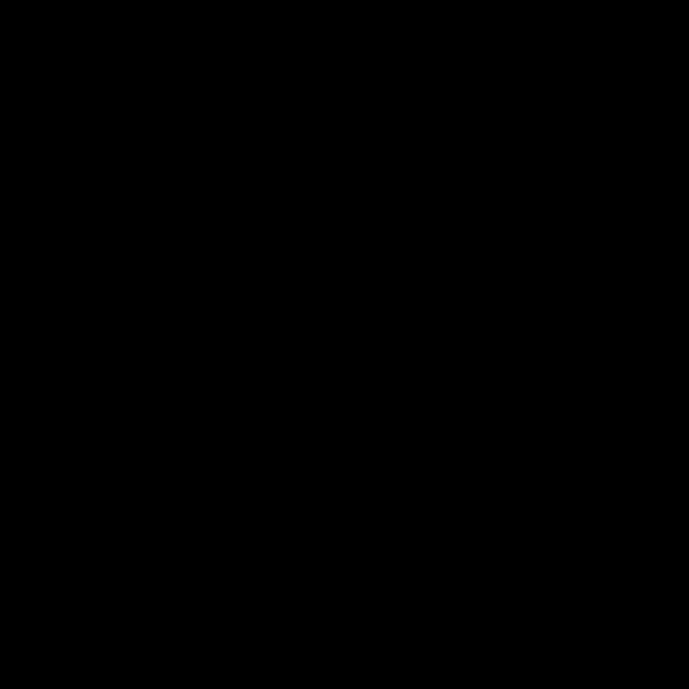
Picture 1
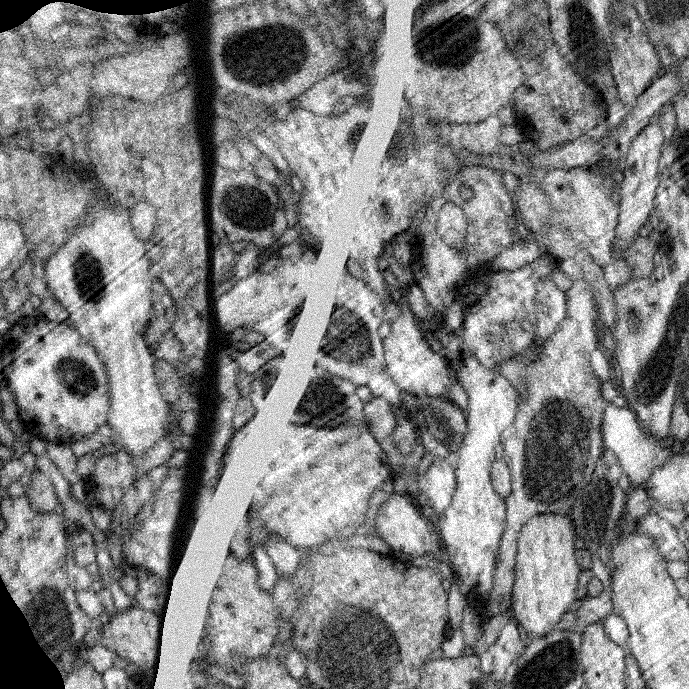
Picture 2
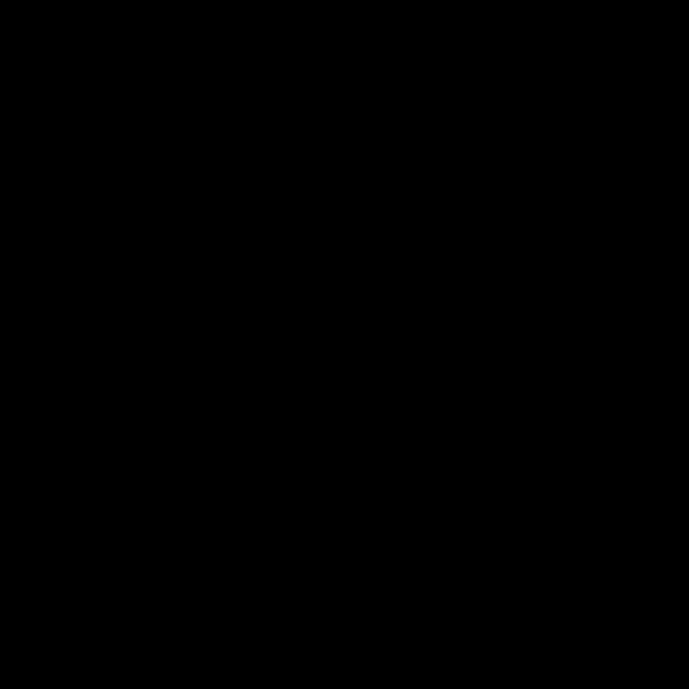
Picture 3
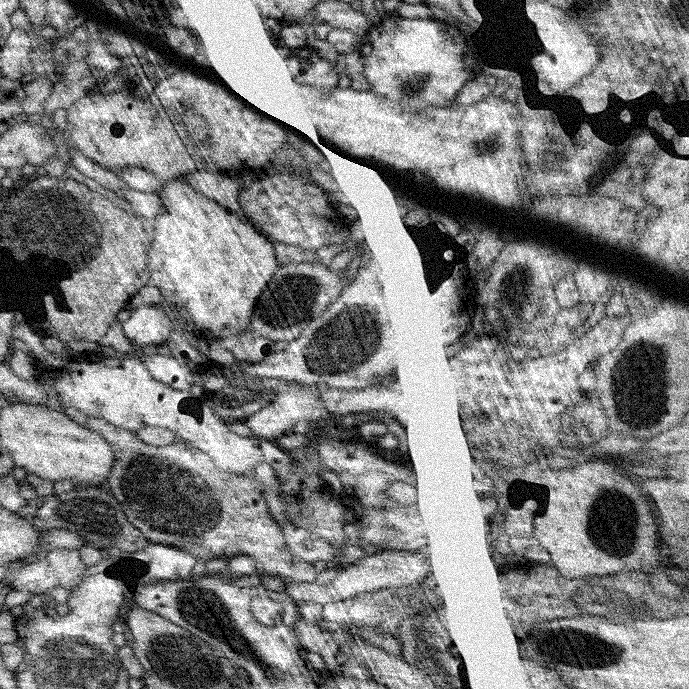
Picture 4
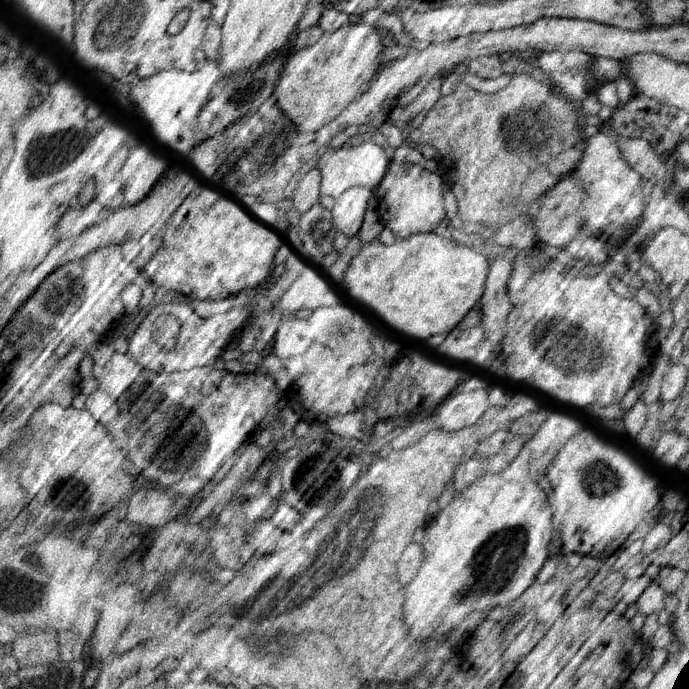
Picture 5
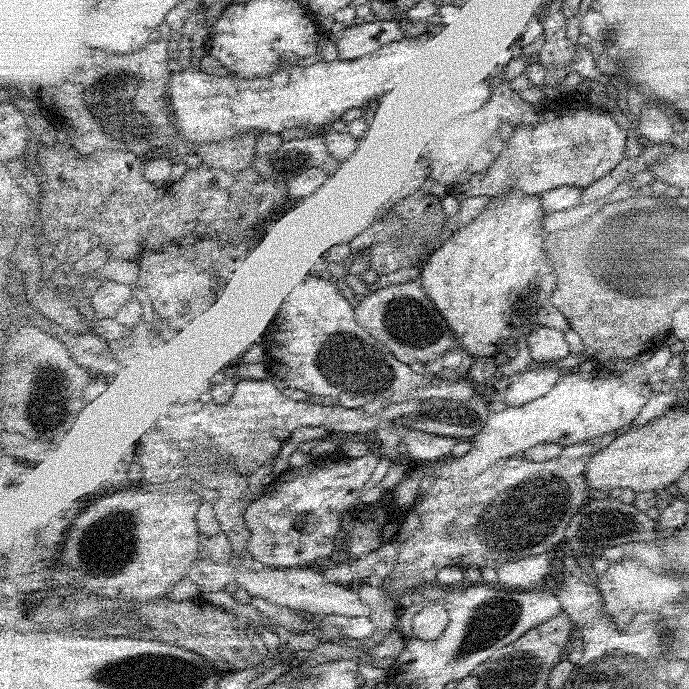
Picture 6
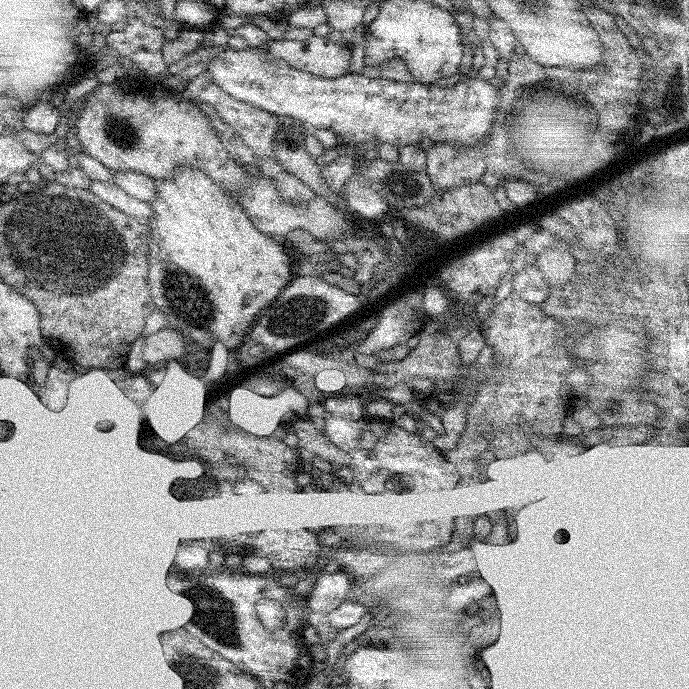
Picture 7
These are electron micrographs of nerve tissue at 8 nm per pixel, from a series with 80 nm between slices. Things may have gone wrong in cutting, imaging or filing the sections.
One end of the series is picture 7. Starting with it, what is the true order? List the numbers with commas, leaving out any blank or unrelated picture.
7, 6, 4, 2, 5

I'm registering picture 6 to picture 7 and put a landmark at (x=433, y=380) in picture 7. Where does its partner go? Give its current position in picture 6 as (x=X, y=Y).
(x=267, y=419)

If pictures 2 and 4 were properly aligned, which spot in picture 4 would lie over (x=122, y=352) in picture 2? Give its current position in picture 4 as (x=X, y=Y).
(x=416, y=143)

